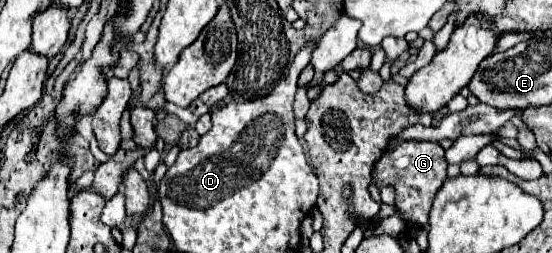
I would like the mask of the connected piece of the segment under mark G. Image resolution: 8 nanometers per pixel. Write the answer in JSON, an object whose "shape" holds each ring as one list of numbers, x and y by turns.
{"shape":[[403,142,401,146,389,148,387,154,373,168,373,180,377,182,377,186,391,184,395,188,397,192,395,204,409,226,427,224,431,202,437,190,443,186,445,178,447,178,445,150,437,142]]}

